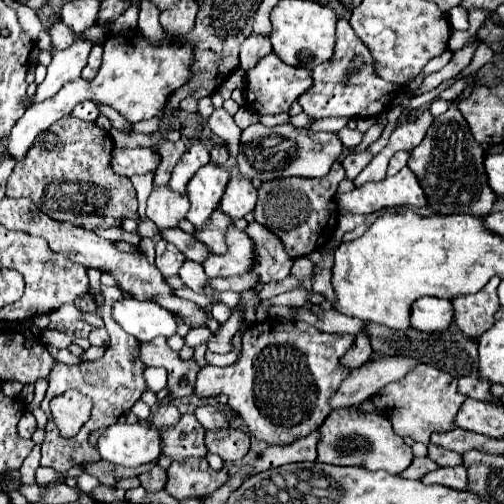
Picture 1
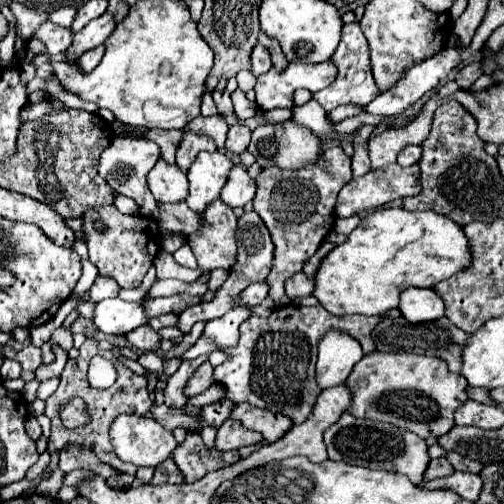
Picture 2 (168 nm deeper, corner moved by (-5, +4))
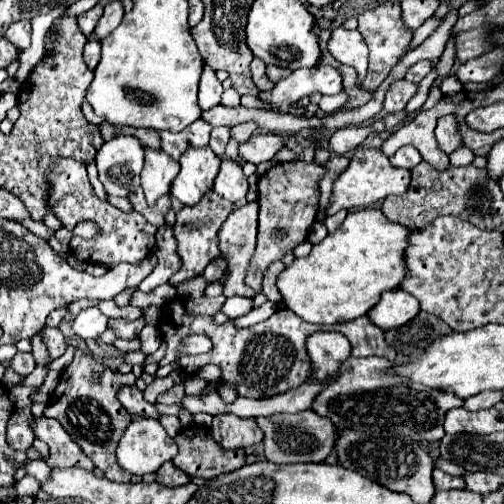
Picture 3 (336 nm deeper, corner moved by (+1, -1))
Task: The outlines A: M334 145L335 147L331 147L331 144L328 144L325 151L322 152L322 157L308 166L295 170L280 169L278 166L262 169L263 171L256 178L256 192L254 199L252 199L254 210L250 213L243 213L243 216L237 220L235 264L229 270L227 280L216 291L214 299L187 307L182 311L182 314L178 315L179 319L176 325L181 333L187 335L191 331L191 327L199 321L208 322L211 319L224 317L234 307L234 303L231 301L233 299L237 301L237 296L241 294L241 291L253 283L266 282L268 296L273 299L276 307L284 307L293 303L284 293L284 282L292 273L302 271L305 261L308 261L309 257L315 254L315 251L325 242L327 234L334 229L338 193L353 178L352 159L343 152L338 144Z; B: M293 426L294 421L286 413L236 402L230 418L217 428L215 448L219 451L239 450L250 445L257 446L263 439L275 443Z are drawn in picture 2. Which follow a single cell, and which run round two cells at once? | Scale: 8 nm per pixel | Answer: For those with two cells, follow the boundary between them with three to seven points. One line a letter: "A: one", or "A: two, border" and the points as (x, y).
A: two, border (254, 209), (263, 221), (273, 243), (273, 256), (266, 281)
B: two, border (230, 418), (234, 417), (248, 428), (256, 430), (264, 438)

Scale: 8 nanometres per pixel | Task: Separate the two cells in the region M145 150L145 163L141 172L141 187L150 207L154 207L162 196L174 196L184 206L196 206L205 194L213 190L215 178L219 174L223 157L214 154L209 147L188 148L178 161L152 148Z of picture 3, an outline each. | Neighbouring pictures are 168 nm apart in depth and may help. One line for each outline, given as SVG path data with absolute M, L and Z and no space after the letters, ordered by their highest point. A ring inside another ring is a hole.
M152 148L145 150L145 163L141 172L141 187L150 207L154 207L162 196L170 196L170 184L180 172L178 161L171 160L170 156Z
M209 147L188 148L178 160L180 172L170 184L170 195L184 206L196 206L213 190L222 159Z

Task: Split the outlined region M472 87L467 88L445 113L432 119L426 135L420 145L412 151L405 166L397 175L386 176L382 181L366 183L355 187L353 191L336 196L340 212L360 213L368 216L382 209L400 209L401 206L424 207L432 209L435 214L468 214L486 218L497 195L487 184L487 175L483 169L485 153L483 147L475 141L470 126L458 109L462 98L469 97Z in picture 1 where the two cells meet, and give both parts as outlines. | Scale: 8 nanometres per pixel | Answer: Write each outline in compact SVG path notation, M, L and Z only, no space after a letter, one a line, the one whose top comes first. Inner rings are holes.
M472 87L467 88L455 101L451 101L450 108L445 113L432 119L426 135L420 145L416 146L407 161L407 166L416 174L424 191L427 207L435 214L453 215L468 214L486 218L497 195L487 184L487 175L483 169L485 153L483 147L475 141L470 126L458 109L462 98L469 97Z
M405 166L397 175L382 181L366 183L353 191L336 196L340 212L368 216L382 209L400 209L401 206L424 207L427 200L416 174Z

